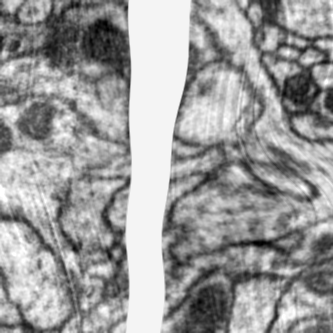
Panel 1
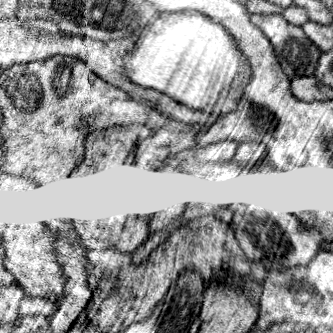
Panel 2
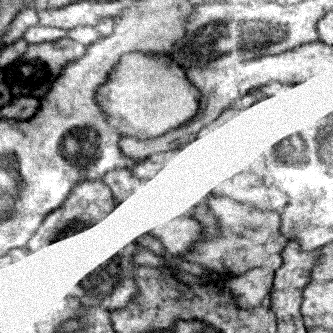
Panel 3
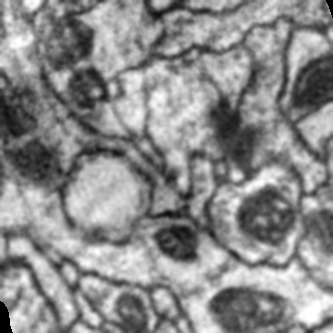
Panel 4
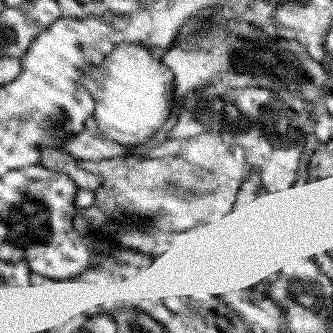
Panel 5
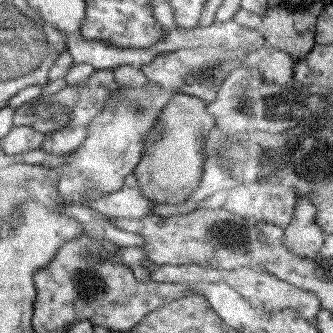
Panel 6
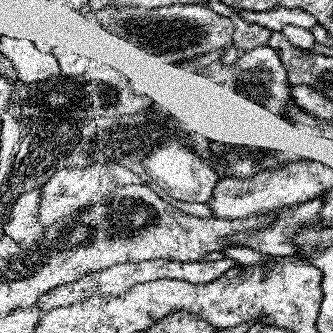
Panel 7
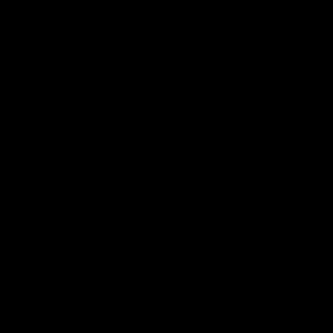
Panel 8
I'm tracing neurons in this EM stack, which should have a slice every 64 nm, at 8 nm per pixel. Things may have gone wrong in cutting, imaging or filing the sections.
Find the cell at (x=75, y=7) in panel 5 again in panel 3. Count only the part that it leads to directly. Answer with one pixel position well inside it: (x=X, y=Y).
(x=85, y=36)

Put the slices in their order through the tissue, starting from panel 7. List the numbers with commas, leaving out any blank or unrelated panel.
7, 6, 5, 4, 3, 2, 1

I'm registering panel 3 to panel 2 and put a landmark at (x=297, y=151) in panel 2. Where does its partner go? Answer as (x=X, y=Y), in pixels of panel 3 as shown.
(x=43, y=189)

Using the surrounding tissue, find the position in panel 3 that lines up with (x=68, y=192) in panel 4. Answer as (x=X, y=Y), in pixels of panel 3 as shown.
(x=169, y=66)

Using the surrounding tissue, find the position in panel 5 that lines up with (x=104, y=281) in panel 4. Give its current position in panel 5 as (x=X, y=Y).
(x=41, y=25)

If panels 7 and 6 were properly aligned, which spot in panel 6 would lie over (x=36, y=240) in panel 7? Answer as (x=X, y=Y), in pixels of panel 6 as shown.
(x=301, y=239)

